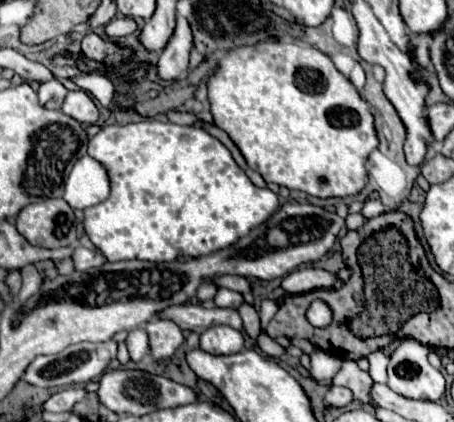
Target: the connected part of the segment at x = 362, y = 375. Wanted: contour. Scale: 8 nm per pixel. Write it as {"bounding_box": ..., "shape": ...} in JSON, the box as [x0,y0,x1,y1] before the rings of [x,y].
{"bounding_box":[333,360,371,402],"shape":[[[351,360],[343,362],[343,368],[333,376],[333,384],[337,386],[347,386],[353,390],[355,398],[359,398],[361,402],[371,402],[369,400],[369,390],[371,390],[371,376],[363,370],[359,370],[359,366]]]}

